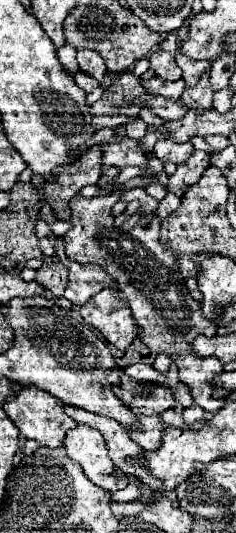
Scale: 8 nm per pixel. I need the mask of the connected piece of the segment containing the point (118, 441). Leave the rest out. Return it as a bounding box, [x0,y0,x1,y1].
[65,407,161,489]

